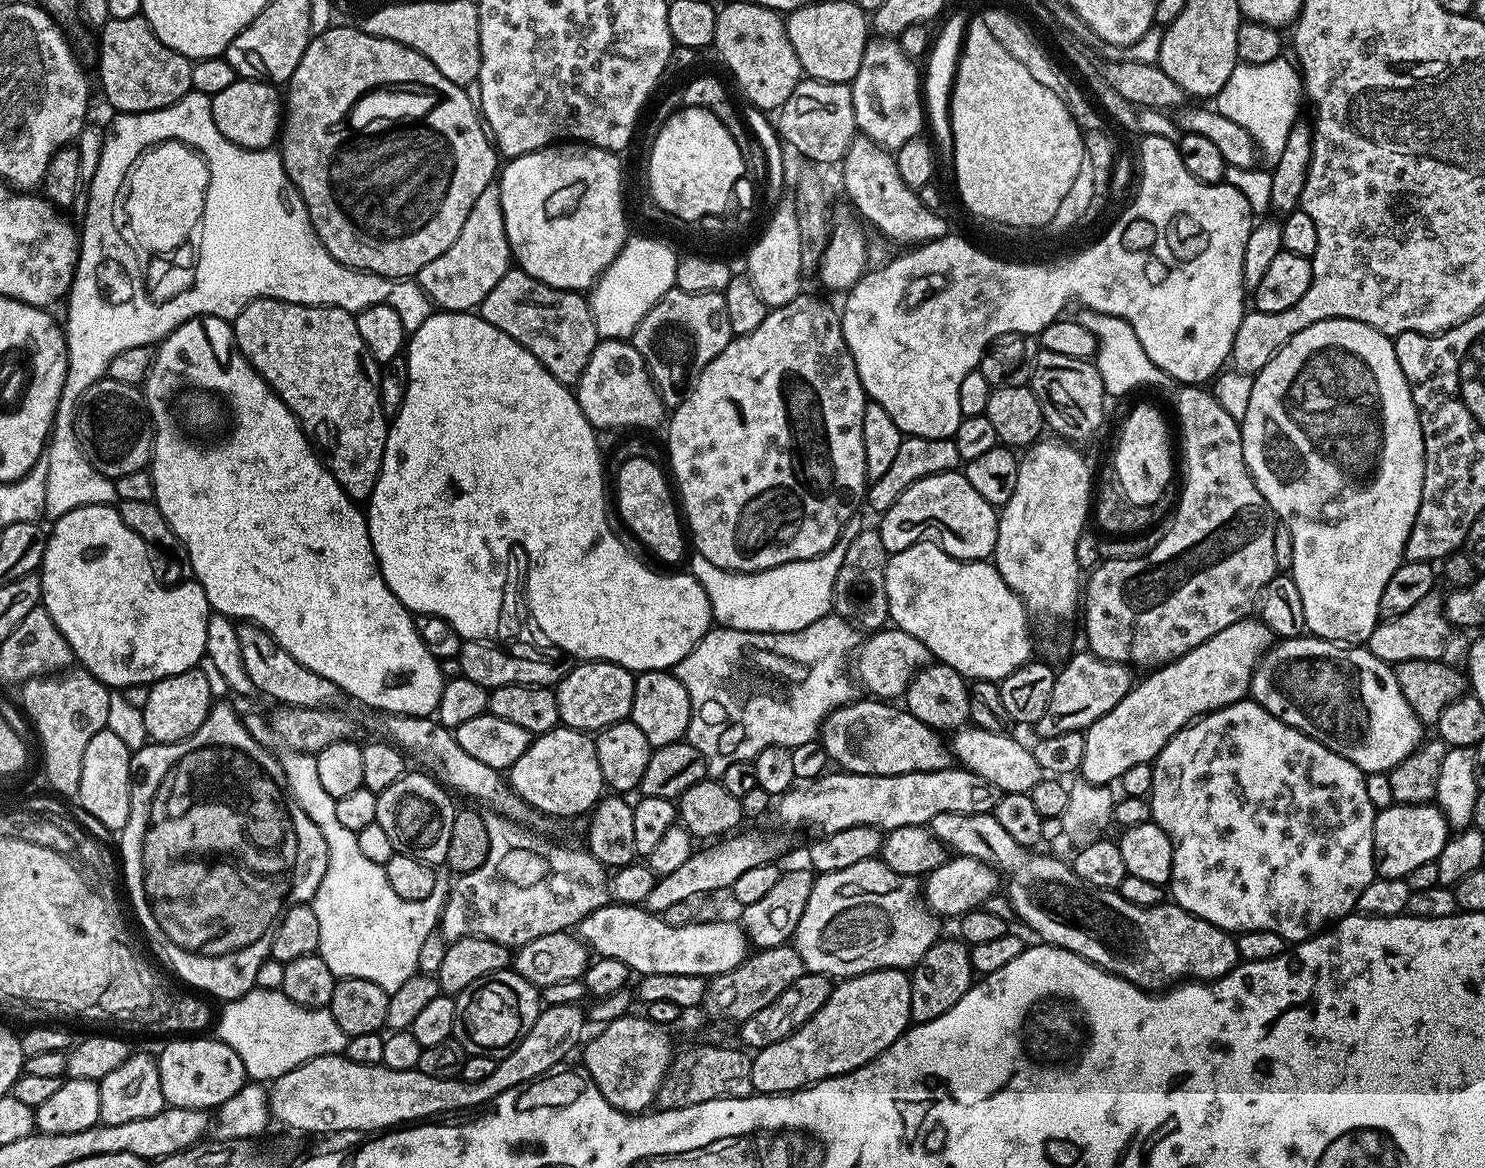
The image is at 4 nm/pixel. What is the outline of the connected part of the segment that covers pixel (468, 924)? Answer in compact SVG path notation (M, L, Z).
M499 814L485 815L484 825L486 826L486 834L488 835L488 857L486 858L486 862L482 862L482 866L478 866L478 870L457 875L455 879L451 881L448 889L448 900L444 904L444 911L440 913L440 922L438 925L439 935L444 935L446 938L445 941L461 940L463 936L481 936L482 938L493 940L505 946L529 944L534 938L542 938L546 934L568 932L569 930L575 929L585 916L589 916L594 910L598 910L602 906L609 904L609 873L606 871L605 865L600 864L598 858L594 858L583 847L567 848L567 846L564 845L567 843L557 842L555 839L549 838L535 830L529 830L527 827L517 824L515 820L508 820L507 817Z

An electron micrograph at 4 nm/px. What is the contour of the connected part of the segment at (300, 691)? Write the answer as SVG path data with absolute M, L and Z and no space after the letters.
M244 622L236 629L238 647L242 649L242 666L246 666L246 674L250 674L253 689L266 696L273 696L280 706L290 708L331 708L342 699L342 693L330 678L322 678L322 674L314 674L302 662L298 662L288 651L277 644L275 638L265 628L251 622Z

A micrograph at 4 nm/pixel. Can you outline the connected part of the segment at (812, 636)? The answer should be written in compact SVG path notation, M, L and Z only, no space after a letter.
M829 614L818 618L818 622L810 622L810 626L806 626L800 632L743 632L742 630L734 630L733 628L713 627L702 639L692 647L692 652L686 654L686 658L682 658L682 662L676 665L674 675L680 679L682 686L686 686L686 694L690 694L690 706L692 707L692 717L688 723L687 743L694 745L698 750L698 754L702 754L702 758L708 767L708 776L718 778L726 770L726 766L730 766L730 762L738 762L739 760L755 760L756 755L762 750L766 750L766 746L786 746L793 749L802 746L802 742L810 742L817 739L820 735L820 726L824 723L826 717L831 714L835 708L841 708L843 704L851 704L857 695L858 688L851 679L850 681L844 677L844 663L849 663L850 657L855 653L858 647L857 629L853 628L847 620L841 616Z

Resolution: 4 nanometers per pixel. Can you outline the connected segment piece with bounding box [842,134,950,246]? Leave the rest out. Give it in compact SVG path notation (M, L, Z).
M860 134L846 150L842 161L844 188L852 204L885 236L900 246L928 244L949 235L950 228L941 213L922 206L917 189L902 182L898 174L895 155L889 149L880 148L870 137Z

